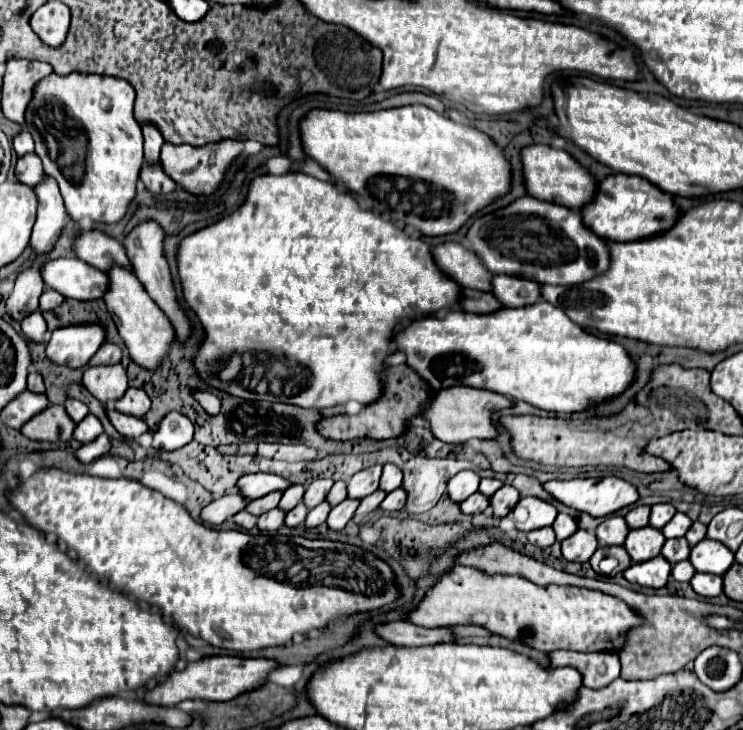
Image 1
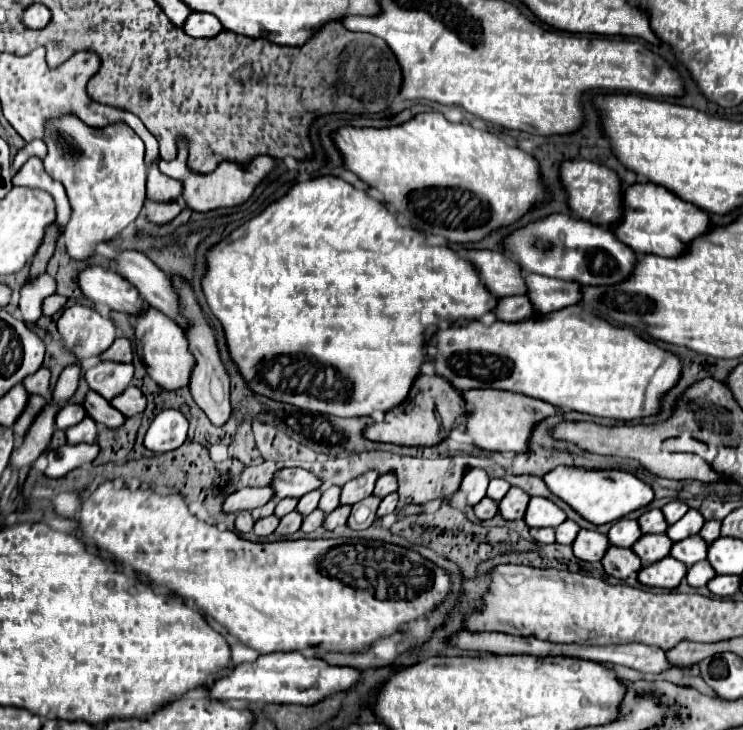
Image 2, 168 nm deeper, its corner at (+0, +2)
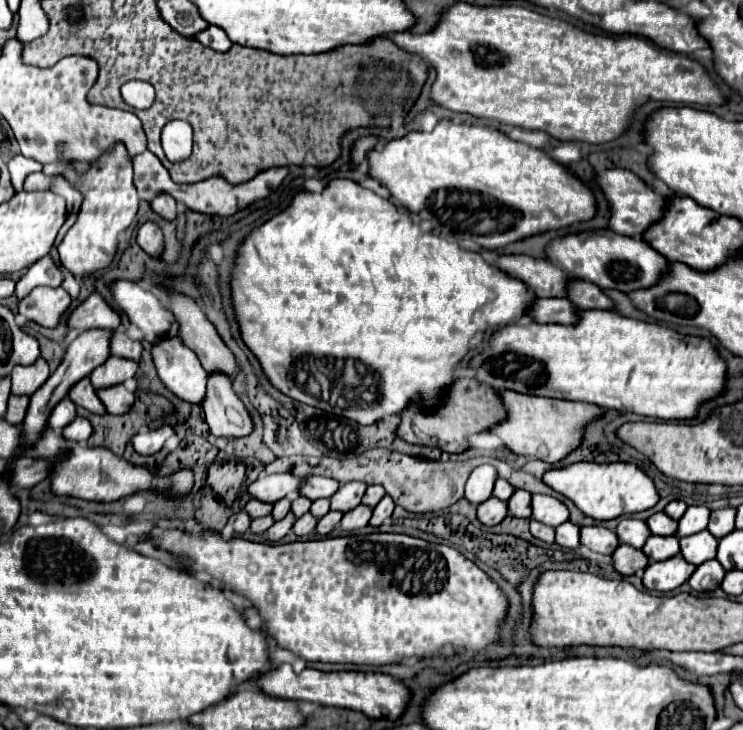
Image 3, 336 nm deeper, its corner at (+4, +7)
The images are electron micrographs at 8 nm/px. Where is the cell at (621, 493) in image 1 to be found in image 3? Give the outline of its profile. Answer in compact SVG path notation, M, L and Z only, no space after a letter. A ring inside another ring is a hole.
M577 462L565 468L553 468L543 476L543 482L553 490L561 492L569 500L577 504L577 508L595 518L595 520L611 520L623 514L635 514L653 508L659 502L657 488L653 480L637 466L637 464L591 464Z

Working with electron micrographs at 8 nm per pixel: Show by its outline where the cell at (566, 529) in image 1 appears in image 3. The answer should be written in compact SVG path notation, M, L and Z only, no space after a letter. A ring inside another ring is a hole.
M565 522L557 528L557 540L555 540L559 546L563 548L569 548L569 550L575 550L579 546L579 526L571 524L571 522Z

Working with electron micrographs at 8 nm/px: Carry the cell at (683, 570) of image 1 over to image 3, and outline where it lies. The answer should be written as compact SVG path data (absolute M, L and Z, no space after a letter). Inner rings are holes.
M709 560L701 566L697 566L693 576L689 578L689 584L697 592L711 592L711 590L721 586L725 574L727 574L725 568L717 560Z

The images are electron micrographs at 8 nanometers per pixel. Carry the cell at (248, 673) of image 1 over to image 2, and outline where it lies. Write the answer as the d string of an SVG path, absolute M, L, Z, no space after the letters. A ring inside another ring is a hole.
M289 651L289 653L267 653L259 655L257 661L253 663L241 663L229 669L229 673L221 679L217 679L211 685L211 697L217 701L229 701L229 699L243 699L249 703L299 703L299 705L313 705L327 695L335 691L349 689L355 681L359 679L359 671L351 667L335 667L325 663L323 659L317 657L303 657L299 651Z

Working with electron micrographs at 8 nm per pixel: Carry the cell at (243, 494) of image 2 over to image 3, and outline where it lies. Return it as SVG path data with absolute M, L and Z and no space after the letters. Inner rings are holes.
M289 472L285 474L261 474L257 482L249 486L249 494L261 502L279 502L281 498L293 498L299 494L303 478L297 478Z

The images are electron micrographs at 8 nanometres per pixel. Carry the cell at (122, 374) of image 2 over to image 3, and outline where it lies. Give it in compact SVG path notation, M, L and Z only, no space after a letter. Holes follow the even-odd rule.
M109 356L105 364L101 364L99 368L95 368L89 378L93 388L107 388L113 384L121 384L129 378L135 376L137 372L137 362L127 360L127 358L119 358L119 356Z

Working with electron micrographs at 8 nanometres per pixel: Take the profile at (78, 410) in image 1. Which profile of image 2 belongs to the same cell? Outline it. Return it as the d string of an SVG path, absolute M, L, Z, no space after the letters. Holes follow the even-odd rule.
M67 403L59 413L57 413L57 427L59 429L69 429L73 425L77 425L79 421L83 421L85 417L85 407L79 403Z

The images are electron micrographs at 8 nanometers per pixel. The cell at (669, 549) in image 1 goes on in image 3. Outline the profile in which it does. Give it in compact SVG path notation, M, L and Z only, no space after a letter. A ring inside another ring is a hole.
M699 532L693 534L689 538L681 538L681 554L685 560L689 560L691 564L699 566L707 560L713 560L717 556L717 544L719 540L711 534L711 532Z

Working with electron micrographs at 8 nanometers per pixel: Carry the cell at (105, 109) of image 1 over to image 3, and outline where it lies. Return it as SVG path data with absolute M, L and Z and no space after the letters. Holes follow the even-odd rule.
M117 144L113 152L101 156L101 160L93 162L91 168L77 176L73 170L65 172L65 178L81 190L85 196L81 212L77 216L77 222L69 228L65 234L63 242L57 246L59 250L59 260L63 268L67 268L73 276L91 276L97 270L107 268L115 254L117 254L117 244L119 244L119 234L135 220L137 206L139 206L139 196L133 186L133 166L131 160L125 152L123 144Z

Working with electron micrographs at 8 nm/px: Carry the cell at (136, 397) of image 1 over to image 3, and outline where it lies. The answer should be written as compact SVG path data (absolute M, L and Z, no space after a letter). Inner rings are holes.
M115 384L113 388L97 390L99 400L103 402L107 414L125 414L133 406L133 392L129 392L123 384Z

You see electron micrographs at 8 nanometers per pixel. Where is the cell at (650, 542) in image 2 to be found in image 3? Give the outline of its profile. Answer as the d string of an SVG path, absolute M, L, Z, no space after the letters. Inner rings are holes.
M651 536L643 548L643 552L649 556L649 560L659 562L659 560L667 560L673 558L681 552L679 546L679 538L677 536Z

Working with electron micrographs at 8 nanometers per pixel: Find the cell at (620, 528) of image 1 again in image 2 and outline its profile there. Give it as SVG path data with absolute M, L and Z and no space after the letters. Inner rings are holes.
M623 517L623 519L619 519L619 521L615 521L615 523L611 525L607 537L609 537L609 543L611 543L611 545L631 547L633 541L637 541L637 537L641 537L641 529L639 529L637 521Z

